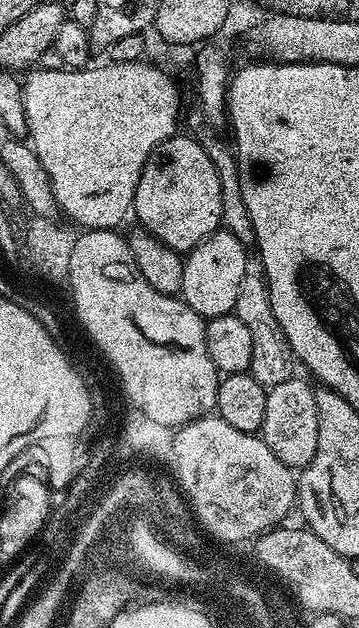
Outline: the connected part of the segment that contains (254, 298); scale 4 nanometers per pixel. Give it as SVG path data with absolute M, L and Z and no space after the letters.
M258 262L248 263L245 279L241 281L241 294L237 294L235 311L233 313L249 329L253 337L253 358L249 358L249 371L263 388L269 389L281 382L292 379L296 375L297 361L289 342L285 338L285 330L273 318L273 306L269 302L267 282L263 278L263 265Z

